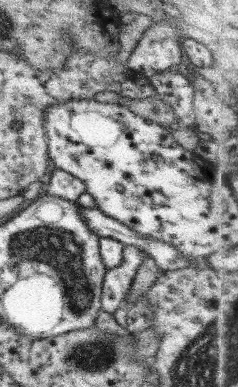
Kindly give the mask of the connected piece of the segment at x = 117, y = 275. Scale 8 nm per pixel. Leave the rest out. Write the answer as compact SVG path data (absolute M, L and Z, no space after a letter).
M129 244L124 248L123 261L120 265L106 270L101 294L103 311L113 316L124 303L135 273L145 257L148 257L148 253L144 249Z

